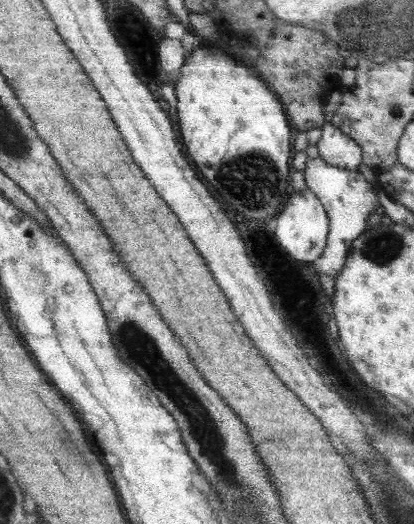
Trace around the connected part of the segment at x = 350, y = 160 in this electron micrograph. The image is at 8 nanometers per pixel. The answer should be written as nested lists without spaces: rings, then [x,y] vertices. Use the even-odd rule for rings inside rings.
[[[332,121],[321,130],[322,136],[317,145],[319,156],[326,163],[344,171],[358,171],[363,164],[363,151],[358,141],[334,126]]]

